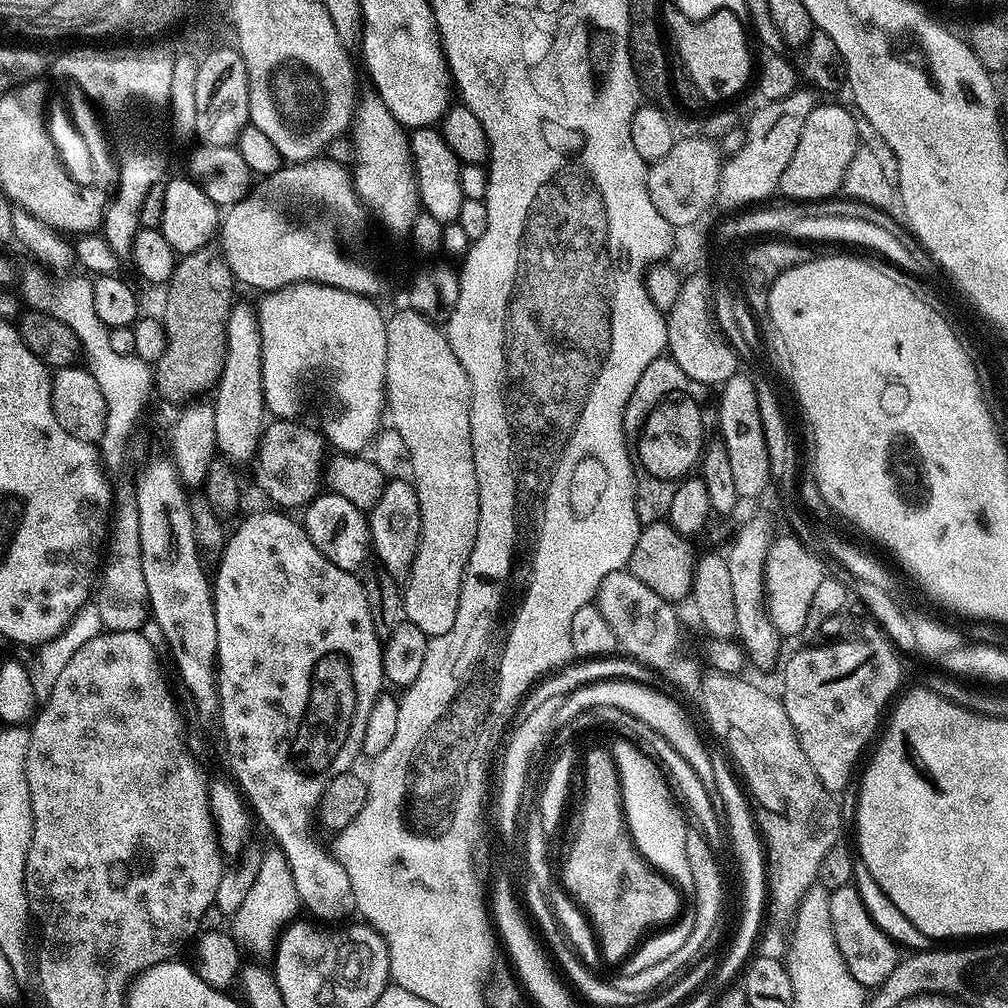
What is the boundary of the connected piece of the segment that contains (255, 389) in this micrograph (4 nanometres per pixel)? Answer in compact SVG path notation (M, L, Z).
M240 302L233 303L232 313L228 319L228 347L224 350L224 369L214 389L214 430L216 431L216 447L221 457L229 461L248 460L255 457L260 447L260 436L266 427L266 409L264 407L264 379L260 361L264 359L265 341L260 338L260 325L256 323L255 311Z

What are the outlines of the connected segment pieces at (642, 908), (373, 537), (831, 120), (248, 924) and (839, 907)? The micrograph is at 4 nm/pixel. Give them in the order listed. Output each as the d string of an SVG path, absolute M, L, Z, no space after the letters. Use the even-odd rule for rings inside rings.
M593 752L592 756L589 757L588 764L582 770L582 776L584 776L584 788L582 788L582 794L588 800L588 804L585 804L585 817L584 817L584 828L578 828L574 831L572 837L572 849L568 852L568 857L564 860L564 884L568 887L568 892L577 900L578 903L584 907L584 912L588 915L588 920L592 923L592 928L596 931L596 940L600 943L600 952L609 960L610 963L616 964L644 935L647 934L651 928L656 928L659 924L668 924L676 915L680 912L680 896L676 893L676 888L663 876L660 872L665 872L682 891L686 894L692 894L695 890L694 888L694 876L690 870L689 859L686 856L686 844L680 844L680 840L686 840L687 838L687 826L680 828L681 822L684 821L684 818L681 817L676 820L676 816L672 816L672 809L676 807L676 804L673 804L668 808L668 812L664 812L664 816L660 816L660 820L668 820L668 828L656 828L656 832L644 832L644 828L640 828L640 824L636 824L636 820L631 820L629 823L625 820L624 805L621 799L621 789L619 784L616 782L616 775L613 772L611 760L608 759L608 756L605 756L604 752ZM628 824L636 824L636 833L631 835L629 832ZM644 856L657 868L660 872L655 872L650 865L644 861Z
M389 479L385 483L382 498L378 498L368 516L368 535L371 551L386 570L386 574L390 574L390 578L398 582L407 580L414 554L418 550L418 542L422 539L418 494L407 479Z
M824 102L817 103L816 108L810 110L810 118L806 118L806 126L802 126L802 138L798 138L794 158L790 158L790 166L782 170L778 189L780 196L789 196L792 202L815 202L835 197L843 189L846 166L858 147L857 117L849 112L840 104Z
M272 846L258 860L258 867L253 875L253 885L242 901L235 915L231 917L231 935L245 953L253 952L256 956L264 956L273 951L281 932L297 919L300 900L296 897L296 887L288 860L279 848Z
M847 884L829 892L829 900L834 942L837 943L850 974L867 990L879 988L882 982L886 982L886 978L890 978L894 966L898 966L902 958L901 949L876 925L874 918L870 918L866 902L862 902L862 894L858 894L855 886Z

